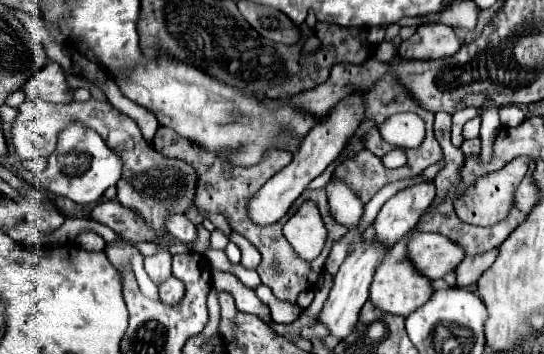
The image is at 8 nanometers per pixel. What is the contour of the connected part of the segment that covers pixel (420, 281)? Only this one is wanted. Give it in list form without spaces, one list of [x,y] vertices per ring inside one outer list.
[[[405,236],[401,242],[397,242],[383,258],[383,262],[377,266],[371,288],[369,288],[369,300],[375,308],[383,310],[383,312],[391,312],[391,314],[399,314],[399,316],[409,316],[413,310],[417,310],[421,304],[425,304],[429,300],[429,296],[433,294],[433,288],[429,284],[427,278],[423,278],[421,274],[417,274],[411,266],[411,262],[407,260],[407,252],[405,252],[405,244],[407,244]]]

